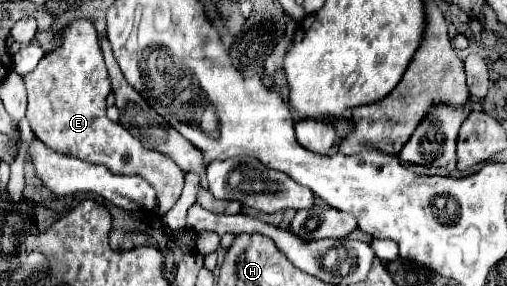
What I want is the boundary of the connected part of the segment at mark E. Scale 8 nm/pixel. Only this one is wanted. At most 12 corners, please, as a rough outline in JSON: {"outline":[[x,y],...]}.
{"outline":[[93,21],[23,76],[27,119],[55,151],[141,175],[163,217],[183,171],[105,115]]}

